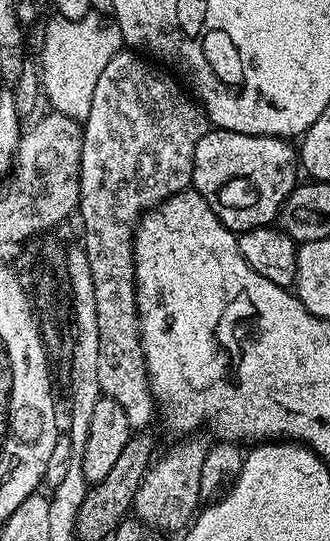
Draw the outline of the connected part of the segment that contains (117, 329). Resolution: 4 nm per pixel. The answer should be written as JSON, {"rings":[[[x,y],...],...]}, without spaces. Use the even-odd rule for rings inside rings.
{"rings":[[[121,51],[106,63],[102,75],[98,78],[94,90],[94,100],[90,103],[90,115],[82,123],[84,138],[82,139],[82,159],[80,160],[80,204],[78,206],[78,218],[84,224],[84,238],[82,244],[86,251],[86,259],[90,259],[91,278],[94,279],[95,310],[98,315],[98,387],[101,394],[108,397],[126,415],[129,430],[144,431],[149,428],[148,425],[154,421],[154,402],[152,399],[152,388],[148,382],[148,372],[146,371],[146,359],[142,351],[142,339],[140,338],[140,312],[136,306],[136,264],[134,263],[134,247],[132,239],[136,222],[144,216],[145,213],[155,209],[176,193],[189,188],[192,184],[192,172],[194,171],[194,147],[198,147],[198,139],[207,133],[210,128],[210,122],[201,106],[187,92],[183,93],[170,78],[164,73],[159,73],[155,69],[155,64],[147,65],[143,56],[137,55],[132,51]]]}

